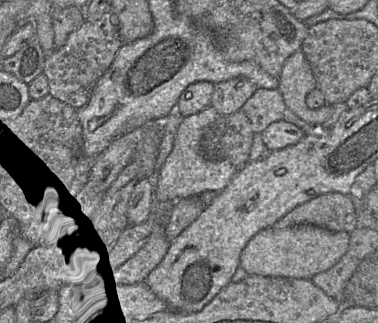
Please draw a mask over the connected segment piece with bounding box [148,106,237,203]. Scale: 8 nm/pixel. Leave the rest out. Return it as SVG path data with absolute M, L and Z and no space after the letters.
M209 106L200 112L185 117L178 127L175 135L173 149L169 156L167 157L165 163L161 167L158 177L155 175L155 170L153 176L148 178L152 179L155 190L154 190L154 203L175 203L177 200L197 197L205 192L221 192L227 184L230 182L237 169L228 160L211 160L208 159L202 149L201 140L205 131L220 117L226 115L219 115L217 111Z

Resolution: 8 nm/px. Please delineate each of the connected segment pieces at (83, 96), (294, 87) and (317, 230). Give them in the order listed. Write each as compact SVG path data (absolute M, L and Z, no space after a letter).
M107 11L97 20L87 20L67 38L65 44L45 58L43 73L48 80L49 95L80 111L89 102L99 78L113 62L122 45L117 27L112 23L112 12Z
M299 50L289 56L278 78L278 90L286 107L305 122L321 126L336 117L336 107L325 104L318 109L306 106L306 95L316 87L316 81L304 53Z
M302 224L284 229L270 227L258 232L248 241L241 252L239 267L243 268L247 275L311 279L314 275L334 266L347 251L349 241L350 237L347 232L329 231L311 224Z

